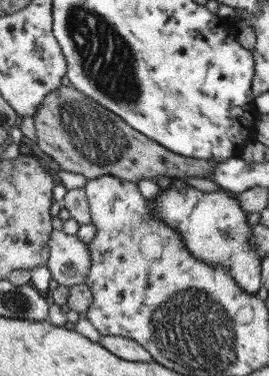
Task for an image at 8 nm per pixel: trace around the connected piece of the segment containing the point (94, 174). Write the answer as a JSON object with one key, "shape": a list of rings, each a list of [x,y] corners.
{"shape":[[[61,86],[55,93],[47,97],[51,99],[51,109],[55,113],[67,112],[63,117],[62,126],[71,138],[67,141],[77,149],[79,163],[75,167],[65,167],[65,161],[57,161],[61,169],[71,173],[81,173],[87,179],[95,179],[102,175],[112,175],[120,180],[132,182],[142,179],[156,179],[159,175],[170,178],[195,176],[208,177],[214,173],[214,167],[219,161],[214,159],[195,159],[173,153],[160,143],[149,139],[141,132],[129,127],[116,113],[105,109],[103,105],[81,94],[79,90]]]}

